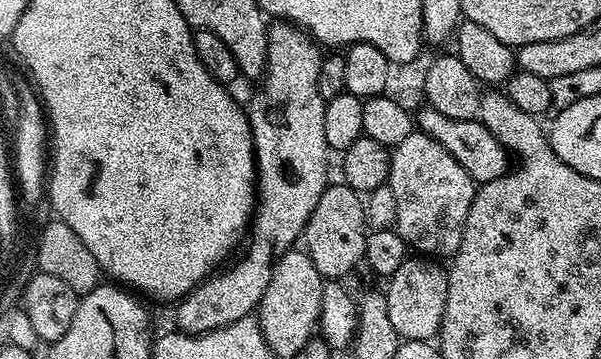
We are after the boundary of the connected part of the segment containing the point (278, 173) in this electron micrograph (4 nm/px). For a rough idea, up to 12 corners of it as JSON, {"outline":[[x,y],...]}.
{"outline":[[267,29],[248,105],[246,255],[177,299],[181,333],[257,311],[326,191],[323,47]]}

